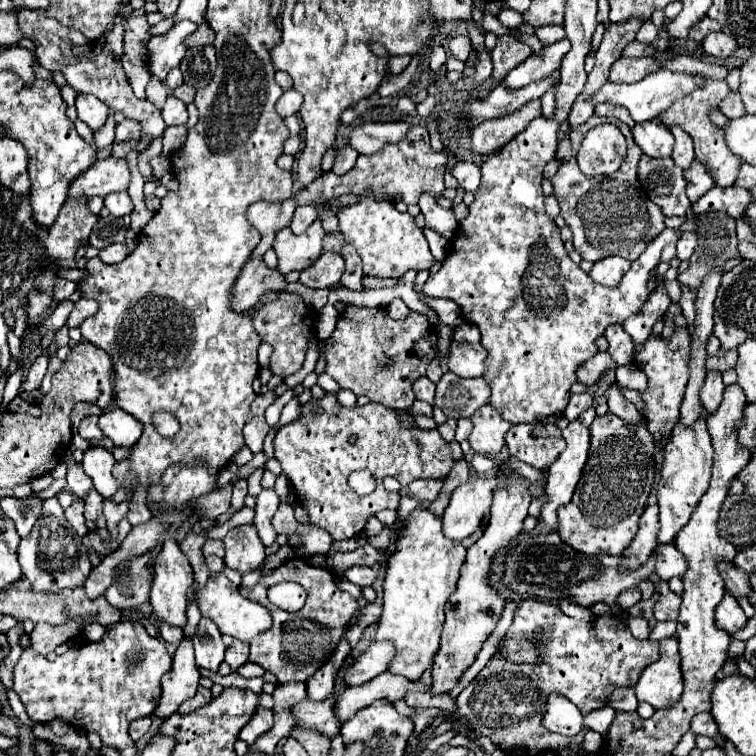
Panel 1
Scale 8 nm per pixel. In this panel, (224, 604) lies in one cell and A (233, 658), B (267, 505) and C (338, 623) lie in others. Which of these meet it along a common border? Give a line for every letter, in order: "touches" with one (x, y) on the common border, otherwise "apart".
A: touches (241, 641)
B: apart
C: touches (263, 606)

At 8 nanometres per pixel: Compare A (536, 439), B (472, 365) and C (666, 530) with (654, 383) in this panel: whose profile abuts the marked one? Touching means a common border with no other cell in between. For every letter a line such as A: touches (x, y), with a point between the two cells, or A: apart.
A: apart
B: apart
C: touches (670, 435)

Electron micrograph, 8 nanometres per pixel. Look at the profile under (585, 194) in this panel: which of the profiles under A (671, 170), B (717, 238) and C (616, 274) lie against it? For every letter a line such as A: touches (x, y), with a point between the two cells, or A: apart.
A: touches (645, 191)
B: apart
C: touches (613, 255)

